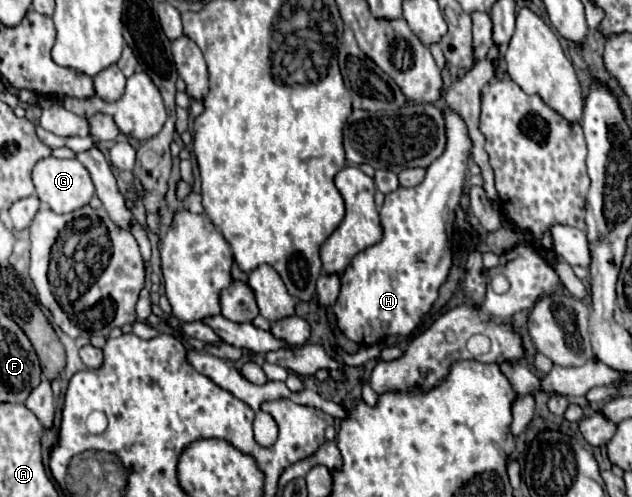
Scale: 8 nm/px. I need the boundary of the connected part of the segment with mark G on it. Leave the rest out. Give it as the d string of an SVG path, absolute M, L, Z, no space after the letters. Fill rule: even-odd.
M46 157L36 163L36 167L32 171L32 181L36 185L38 199L42 203L46 203L54 213L72 213L72 211L84 207L94 195L94 185L92 185L90 173L78 159Z

